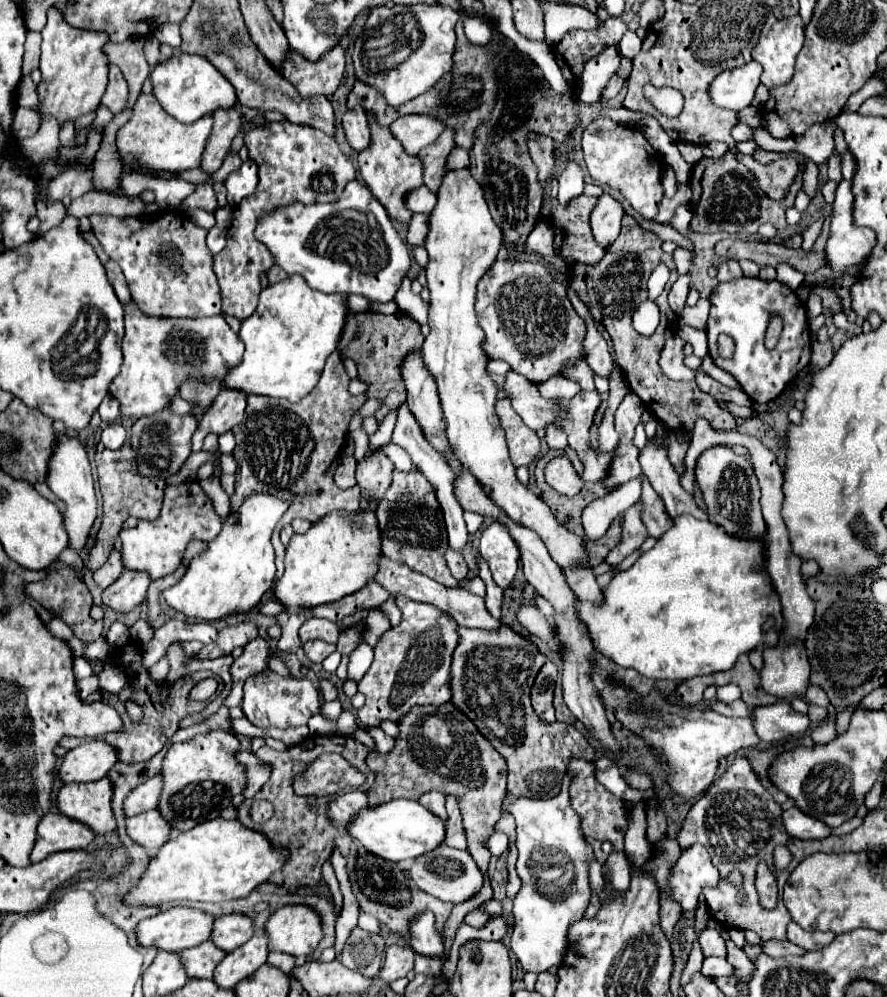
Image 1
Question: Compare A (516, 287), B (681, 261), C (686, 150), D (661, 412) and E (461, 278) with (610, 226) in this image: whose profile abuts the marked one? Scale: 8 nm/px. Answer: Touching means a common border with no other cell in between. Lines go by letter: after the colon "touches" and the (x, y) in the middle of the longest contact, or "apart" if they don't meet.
A: apart
B: apart
C: apart
D: touches (618, 233)
E: apart

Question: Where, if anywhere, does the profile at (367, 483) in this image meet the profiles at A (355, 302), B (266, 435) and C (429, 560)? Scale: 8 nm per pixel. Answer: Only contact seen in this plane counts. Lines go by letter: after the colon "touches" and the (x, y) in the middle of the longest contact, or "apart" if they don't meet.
A: apart
B: touches (361, 496)
C: touches (386, 489)

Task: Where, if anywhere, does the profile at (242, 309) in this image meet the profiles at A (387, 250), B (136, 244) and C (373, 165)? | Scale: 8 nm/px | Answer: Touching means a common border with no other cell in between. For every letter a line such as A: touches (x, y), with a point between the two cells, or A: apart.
A: touches (291, 204)
B: touches (217, 283)
C: touches (357, 172)

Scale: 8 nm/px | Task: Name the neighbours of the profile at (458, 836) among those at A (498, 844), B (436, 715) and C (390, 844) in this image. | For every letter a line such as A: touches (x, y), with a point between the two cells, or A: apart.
A: apart
B: touches (460, 819)
C: touches (444, 832)

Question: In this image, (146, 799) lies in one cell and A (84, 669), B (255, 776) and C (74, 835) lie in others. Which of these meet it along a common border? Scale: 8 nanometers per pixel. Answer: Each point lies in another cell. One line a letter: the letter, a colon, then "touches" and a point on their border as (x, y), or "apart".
A: apart
B: apart
C: apart

